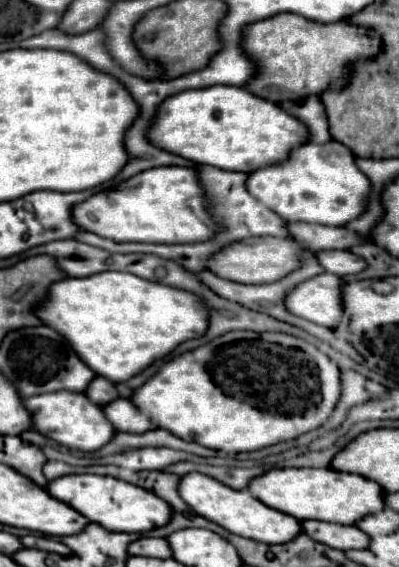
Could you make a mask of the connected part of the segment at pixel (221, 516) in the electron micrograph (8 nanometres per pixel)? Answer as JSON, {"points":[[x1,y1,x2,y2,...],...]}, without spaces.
{"points":[[201,473,183,475,179,481,179,495,197,515,221,525,229,533,237,533,239,537,253,537,253,541,265,541,265,543,281,543,291,541,297,533,301,533,301,525,295,517,275,511,263,505,261,501,249,497,245,491,235,491]]}

